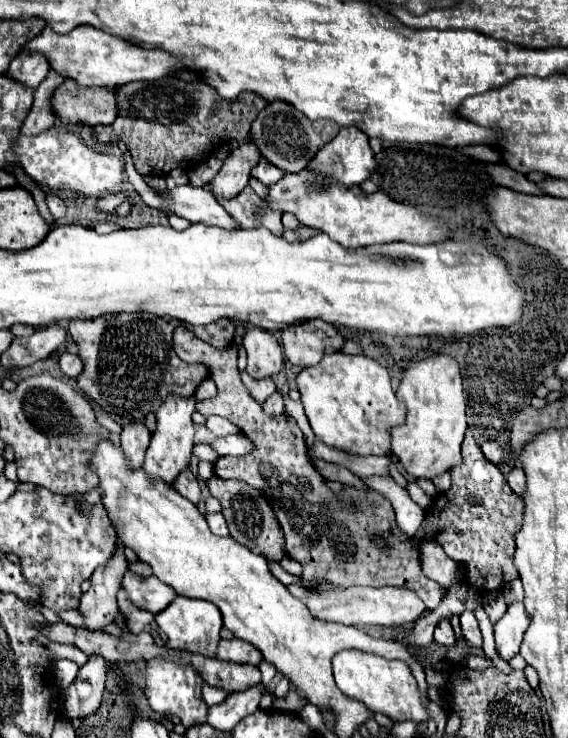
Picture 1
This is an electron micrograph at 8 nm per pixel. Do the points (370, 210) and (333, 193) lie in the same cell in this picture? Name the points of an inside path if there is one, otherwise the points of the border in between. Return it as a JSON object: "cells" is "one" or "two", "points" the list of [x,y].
{"cells":"one","points":[[368,208],[362,213]]}

